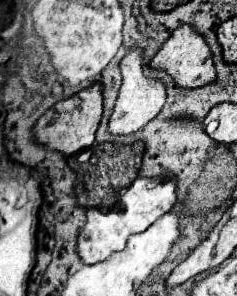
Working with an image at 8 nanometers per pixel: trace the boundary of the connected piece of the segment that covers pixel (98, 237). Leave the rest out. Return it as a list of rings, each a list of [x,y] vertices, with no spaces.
[[[137,177],[131,187],[121,191],[117,205],[101,211],[87,211],[87,225],[83,227],[77,243],[77,253],[83,263],[105,261],[111,253],[125,249],[125,243],[131,235],[145,231],[161,215],[169,213],[177,203],[177,185],[173,179],[165,177]]]

